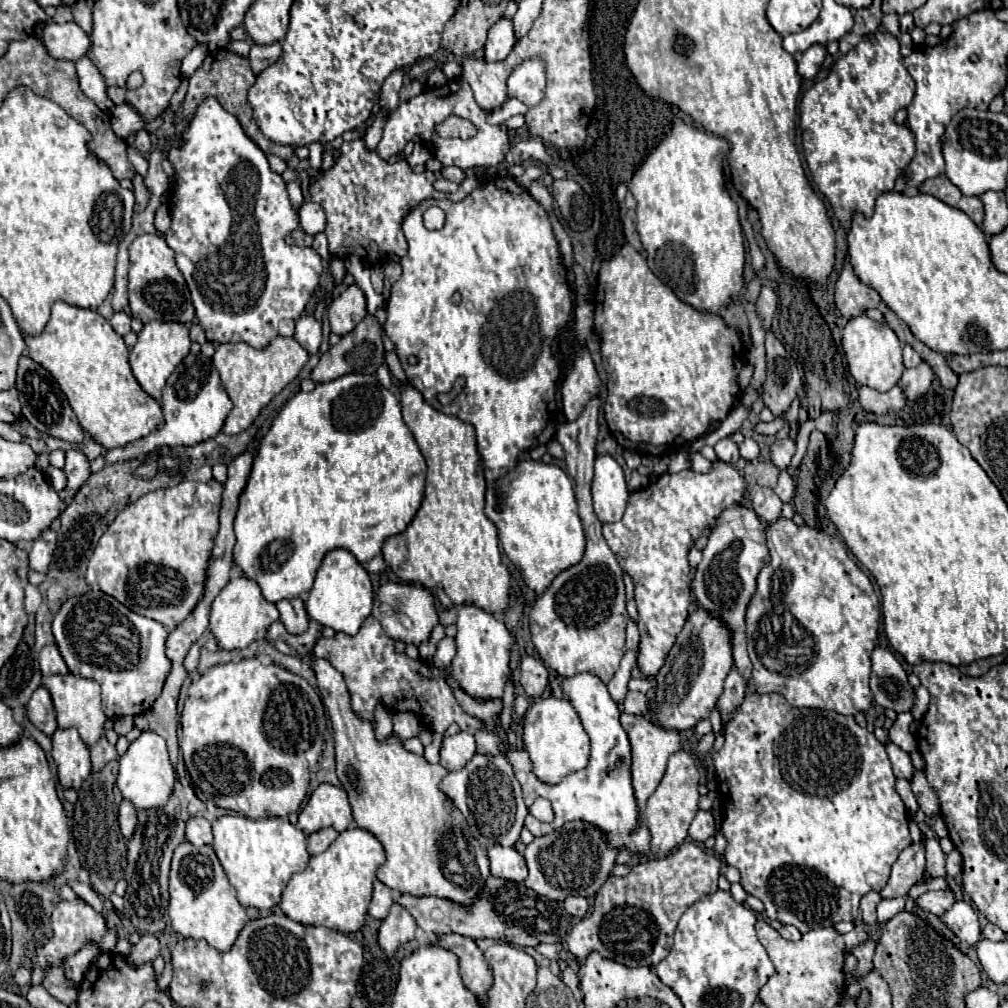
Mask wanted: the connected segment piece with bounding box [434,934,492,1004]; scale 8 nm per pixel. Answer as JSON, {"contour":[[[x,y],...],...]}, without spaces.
{"contour":[[[440,934],[434,942],[436,946],[450,950],[458,956],[458,966],[460,966],[460,978],[464,986],[476,994],[480,1004],[486,1000],[486,990],[492,984],[492,972],[488,964],[482,958],[480,948],[472,938],[460,936],[460,934]]]}

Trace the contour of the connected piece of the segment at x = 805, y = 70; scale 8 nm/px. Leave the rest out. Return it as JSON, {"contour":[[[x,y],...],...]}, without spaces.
{"contour":[[[812,46],[812,48],[808,48],[808,52],[804,52],[798,58],[798,74],[802,78],[806,78],[806,80],[816,78],[816,74],[820,72],[820,66],[824,62],[824,56],[826,56],[826,48],[824,46]]]}

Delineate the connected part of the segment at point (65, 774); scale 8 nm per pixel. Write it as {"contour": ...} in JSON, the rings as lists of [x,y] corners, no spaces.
{"contour":[[[58,728],[52,736],[52,758],[64,788],[80,788],[90,774],[90,752],[76,728]]]}

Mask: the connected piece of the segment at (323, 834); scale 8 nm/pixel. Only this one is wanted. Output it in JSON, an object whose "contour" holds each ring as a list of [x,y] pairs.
{"contour":[[[322,828],[322,830],[314,832],[314,834],[310,834],[308,836],[308,852],[310,854],[324,852],[336,840],[336,836],[338,836],[338,832],[334,828]]]}

